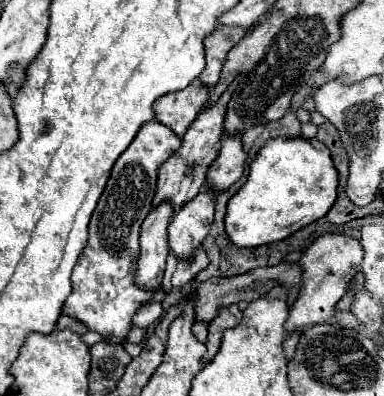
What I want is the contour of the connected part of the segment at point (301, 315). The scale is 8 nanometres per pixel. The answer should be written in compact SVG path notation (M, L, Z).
M323 234L319 236L301 256L299 264L303 266L303 288L297 302L291 306L287 332L293 334L297 330L311 328L315 324L329 322L333 318L333 306L341 300L347 290L349 280L361 270L363 262L363 246L357 238L347 234Z

